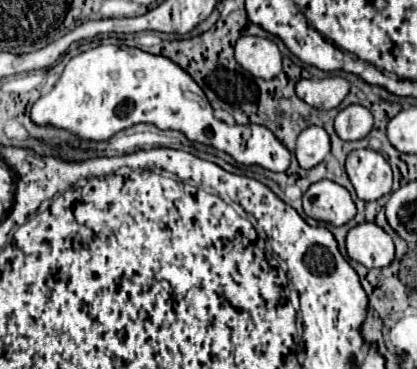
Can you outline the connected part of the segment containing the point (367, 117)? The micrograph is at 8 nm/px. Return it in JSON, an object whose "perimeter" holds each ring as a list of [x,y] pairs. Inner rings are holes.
{"perimeter":[[[351,104],[335,116],[335,132],[341,140],[361,140],[373,128],[373,114],[361,106]]]}

